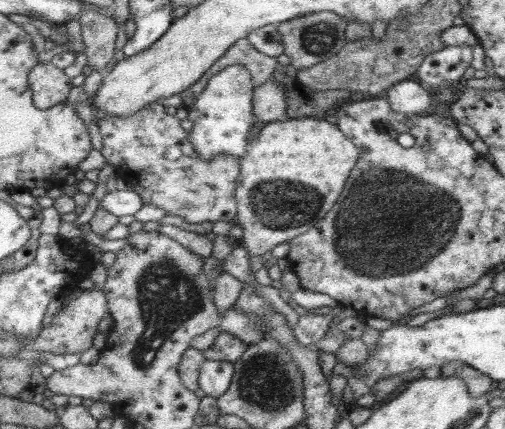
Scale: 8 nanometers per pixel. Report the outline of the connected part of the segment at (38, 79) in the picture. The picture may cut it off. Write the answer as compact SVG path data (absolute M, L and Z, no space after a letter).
M42 61L28 72L33 105L37 109L50 109L67 101L71 78L51 61Z

